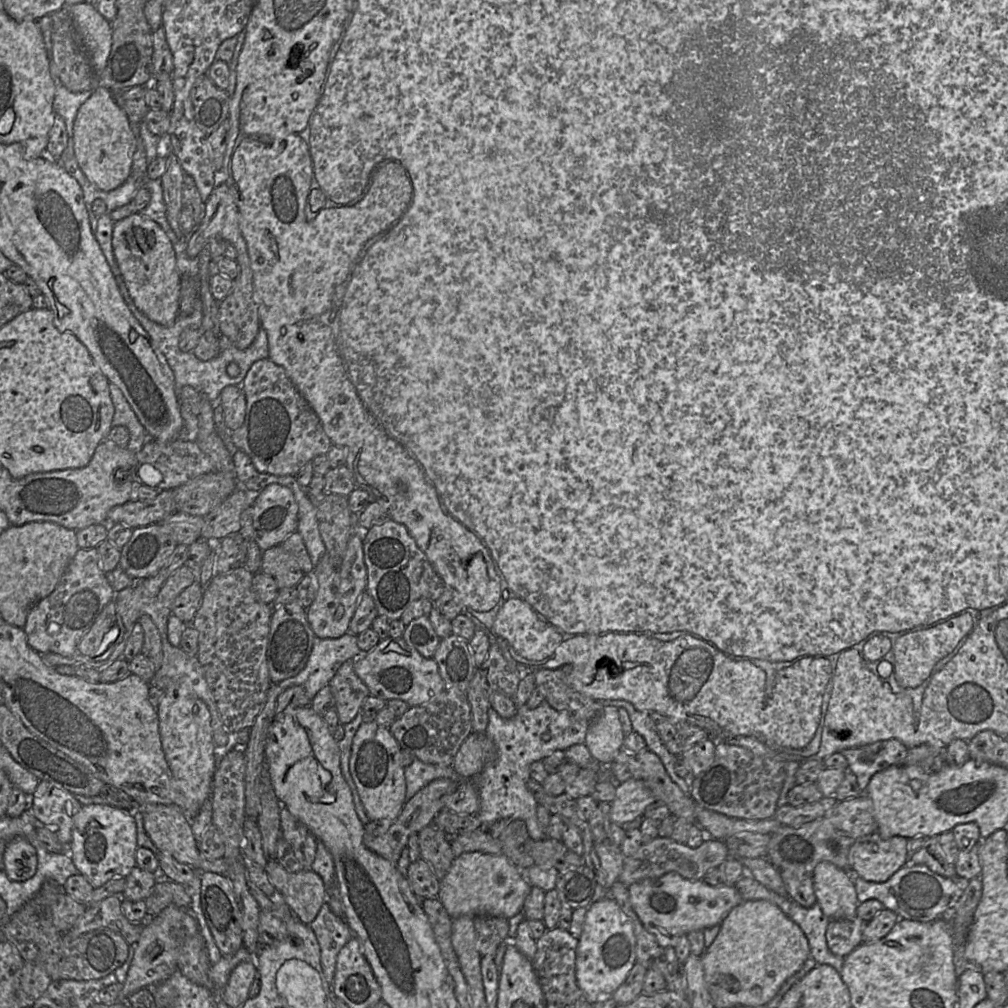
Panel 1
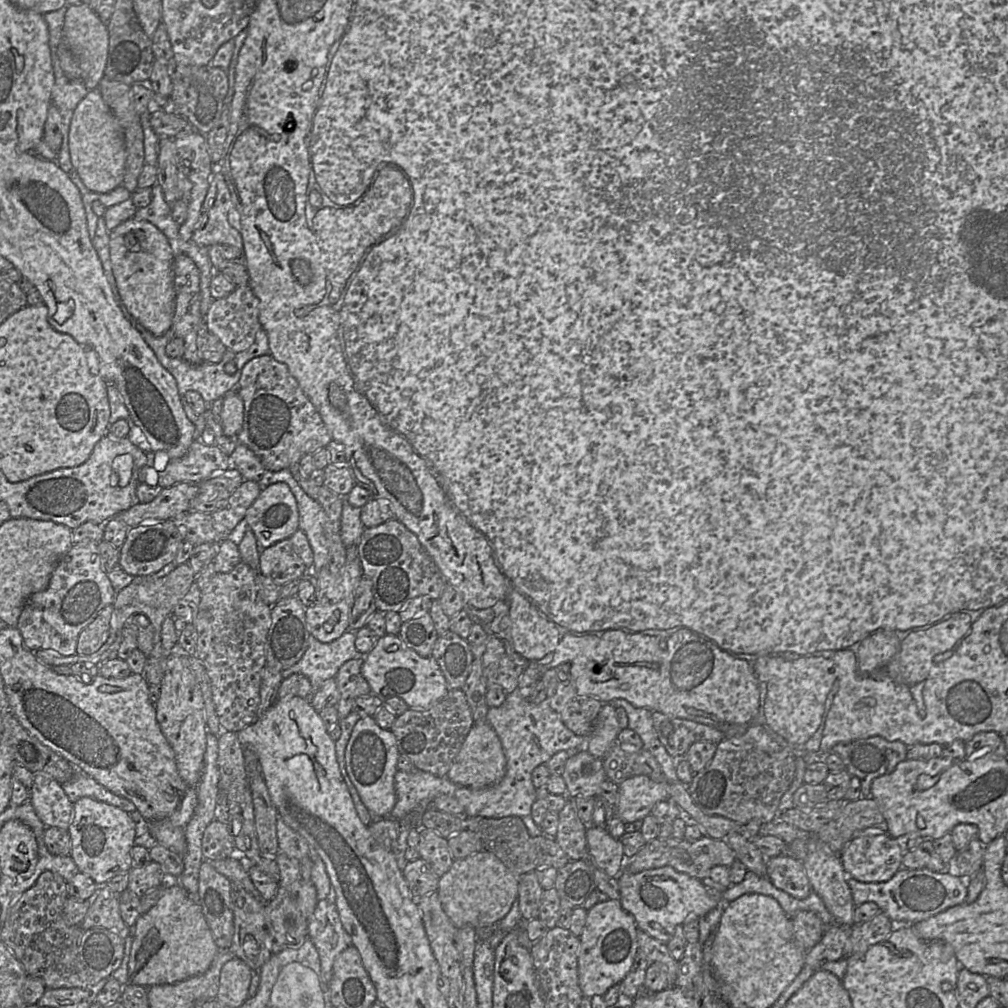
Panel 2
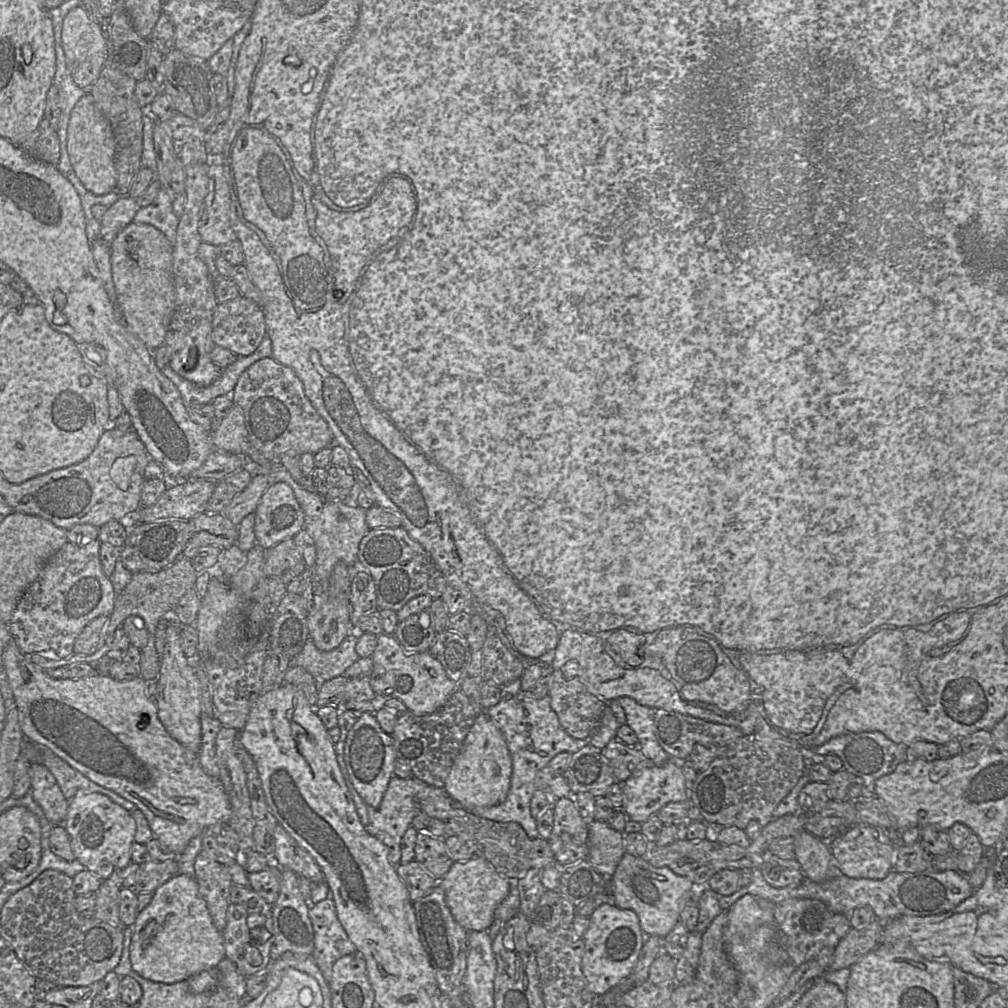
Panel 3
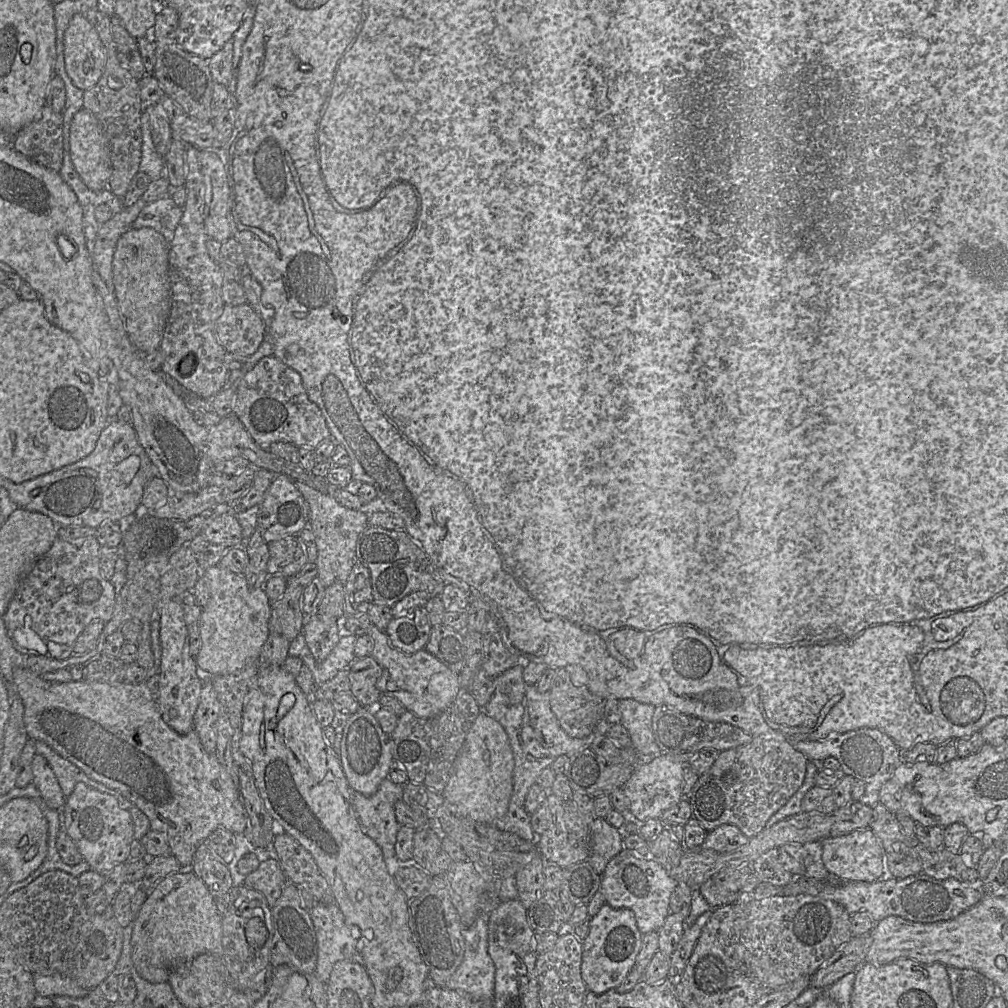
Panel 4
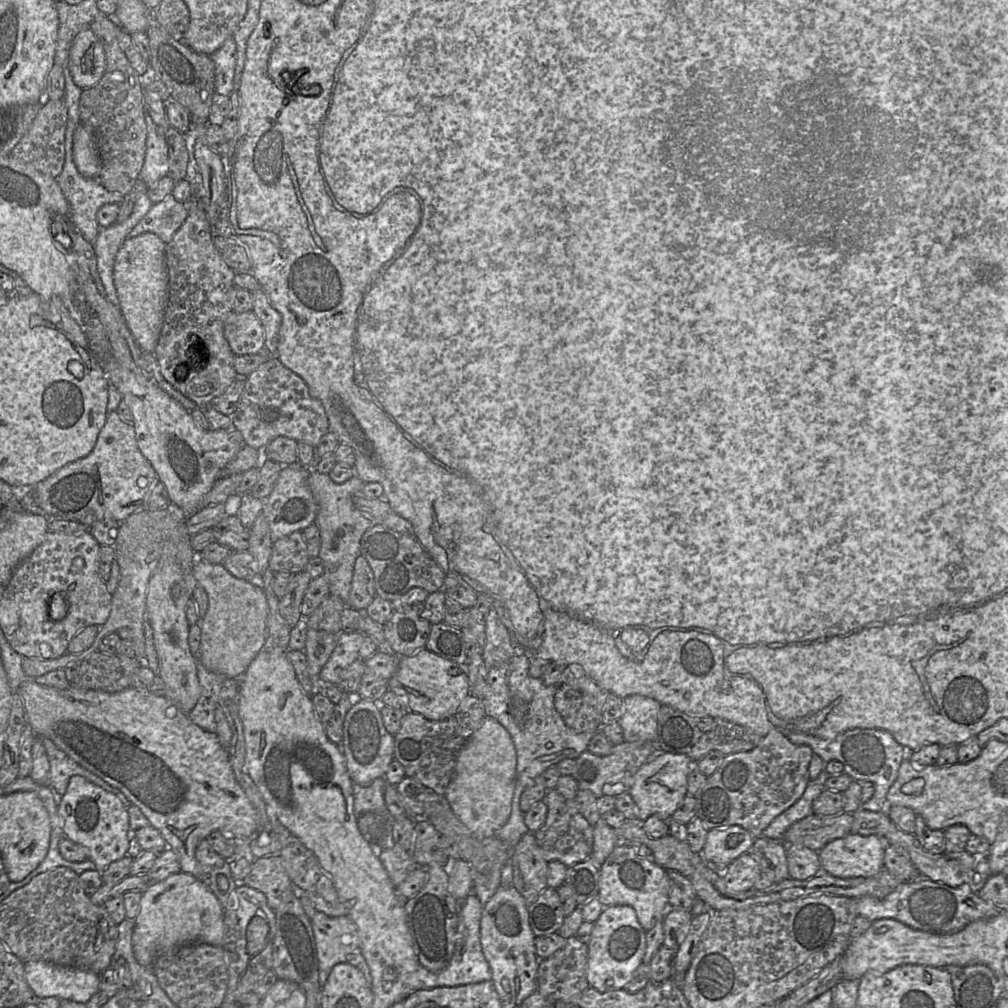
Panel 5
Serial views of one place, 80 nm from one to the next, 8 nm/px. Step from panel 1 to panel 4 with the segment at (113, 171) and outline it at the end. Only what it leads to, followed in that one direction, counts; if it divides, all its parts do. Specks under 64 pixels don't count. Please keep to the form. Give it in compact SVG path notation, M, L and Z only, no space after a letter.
M84 107L71 122L70 158L88 188L93 191L108 189L112 173L108 141L98 119Z

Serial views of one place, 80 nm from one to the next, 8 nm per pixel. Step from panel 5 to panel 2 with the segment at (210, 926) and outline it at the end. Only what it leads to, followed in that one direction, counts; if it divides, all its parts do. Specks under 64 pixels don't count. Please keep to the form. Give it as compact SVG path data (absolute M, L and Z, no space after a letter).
M178 882L166 887L158 902L135 923L128 983L150 987L203 974L219 951L201 905L191 900Z

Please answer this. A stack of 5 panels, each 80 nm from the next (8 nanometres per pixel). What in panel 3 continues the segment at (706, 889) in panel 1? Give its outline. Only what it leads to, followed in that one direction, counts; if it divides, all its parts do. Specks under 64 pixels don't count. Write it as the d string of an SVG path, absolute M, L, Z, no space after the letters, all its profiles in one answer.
M625 853L615 873L609 877L613 903L620 909L636 913L645 936L666 937L680 921L680 913L690 901L697 903L698 892L688 878L675 874L667 867L655 867L642 857Z

